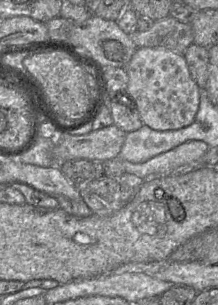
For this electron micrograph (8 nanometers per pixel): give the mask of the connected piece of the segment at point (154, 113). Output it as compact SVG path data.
M139 47L127 64L126 72L126 94L144 125L157 131L170 131L182 129L194 122L201 90L191 77L183 54L165 48Z

